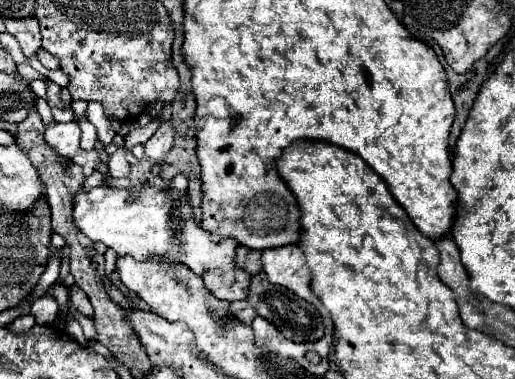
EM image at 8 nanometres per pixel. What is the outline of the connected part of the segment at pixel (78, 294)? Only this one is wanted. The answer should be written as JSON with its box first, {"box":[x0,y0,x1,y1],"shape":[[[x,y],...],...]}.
{"box":[70,285,94,317],"shape":[[[72,285],[72,287],[70,287],[70,297],[72,297],[72,305],[74,305],[76,311],[80,311],[80,313],[86,315],[86,317],[92,317],[94,309],[92,309],[92,305],[90,305],[90,301],[88,301],[88,295],[86,295],[80,287]]]}

